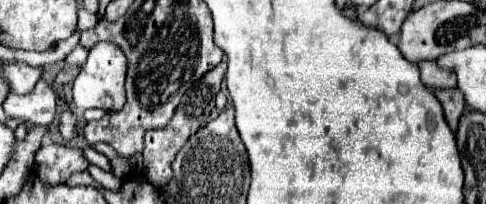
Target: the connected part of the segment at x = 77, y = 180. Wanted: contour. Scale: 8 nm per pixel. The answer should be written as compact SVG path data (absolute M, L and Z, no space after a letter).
M76 172L76 174L72 174L70 178L68 178L68 182L66 182L68 186L82 186L82 184L90 184L90 186L96 186L96 188L102 188L88 172Z

